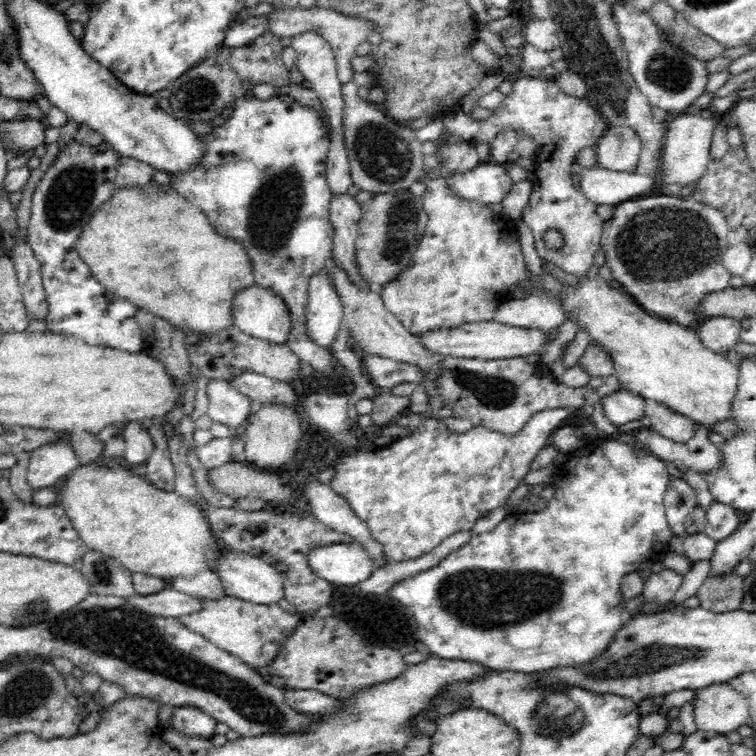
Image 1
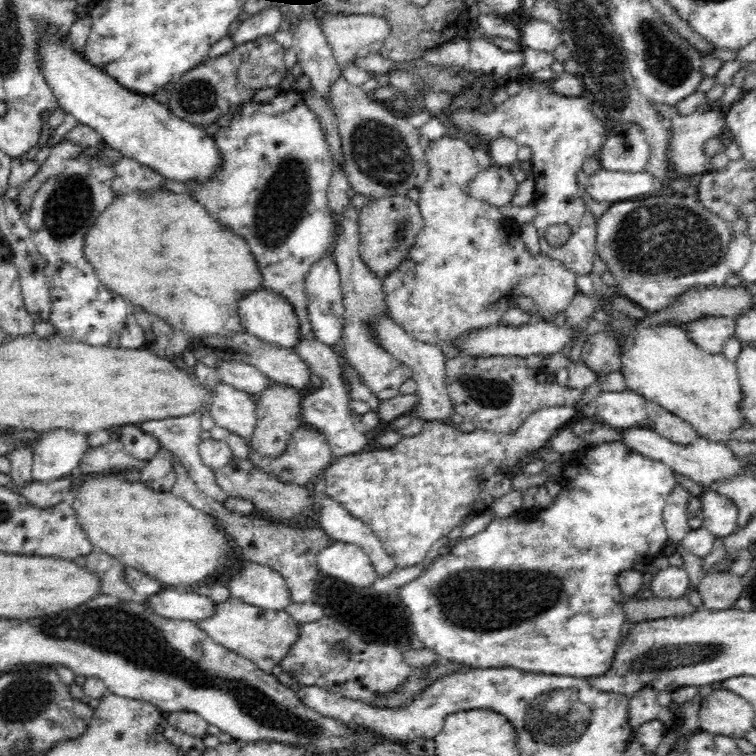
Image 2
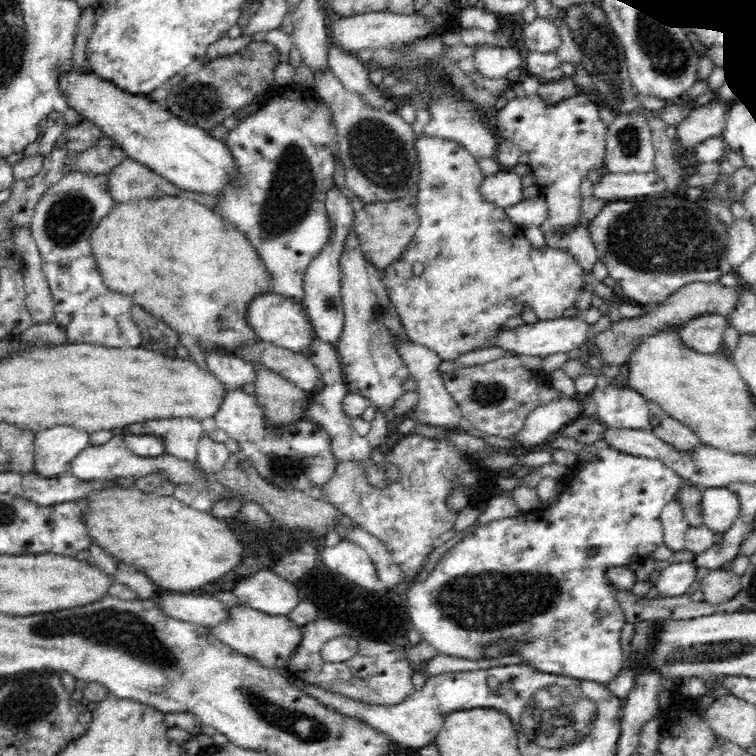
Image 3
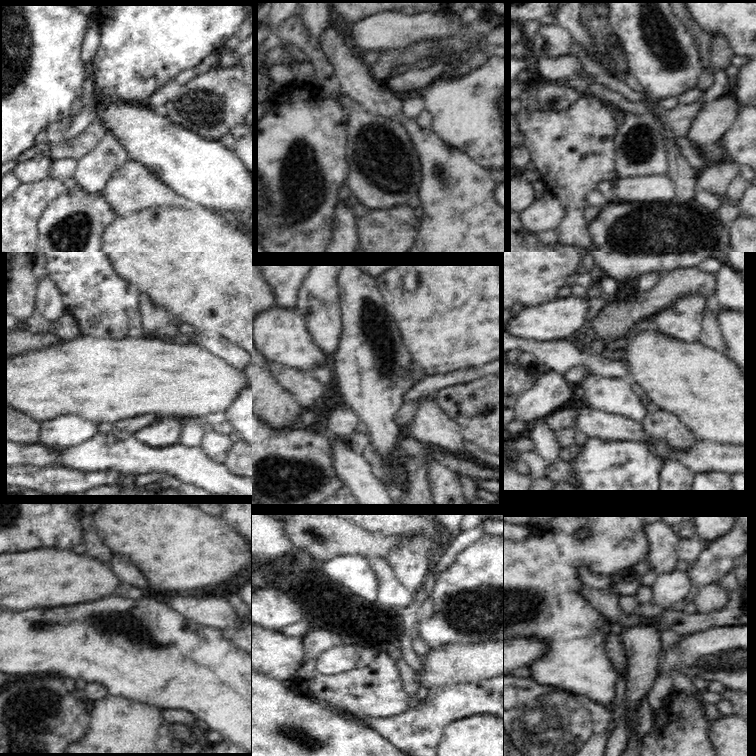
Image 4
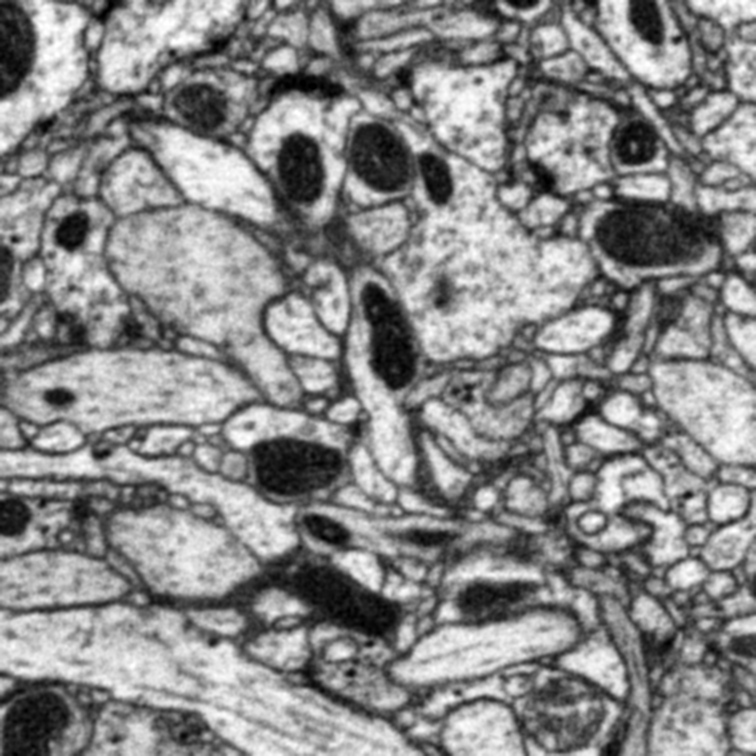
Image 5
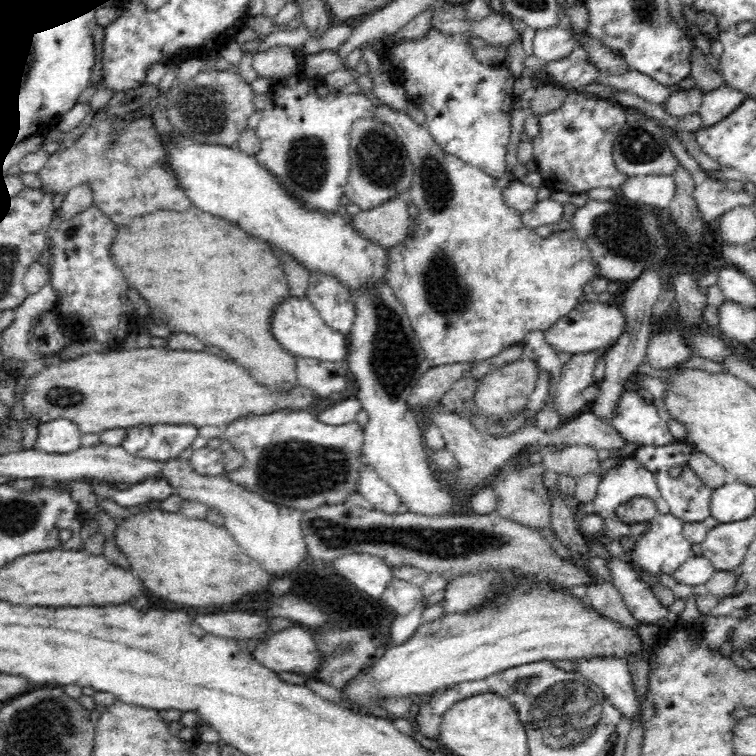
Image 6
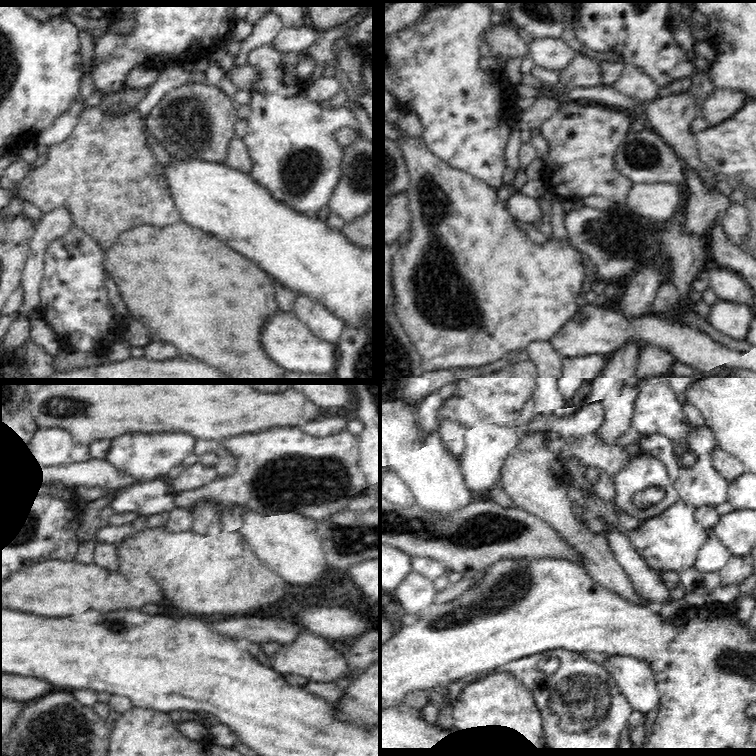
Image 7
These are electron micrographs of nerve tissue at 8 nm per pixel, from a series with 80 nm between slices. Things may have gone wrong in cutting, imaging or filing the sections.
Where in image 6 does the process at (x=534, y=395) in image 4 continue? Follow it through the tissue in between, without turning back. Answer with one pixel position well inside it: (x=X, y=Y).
(x=569, y=399)

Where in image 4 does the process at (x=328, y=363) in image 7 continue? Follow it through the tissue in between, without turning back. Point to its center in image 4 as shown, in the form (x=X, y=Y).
(x=280, y=335)

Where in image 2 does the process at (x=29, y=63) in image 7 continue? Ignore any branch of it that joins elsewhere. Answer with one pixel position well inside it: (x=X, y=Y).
(x=10, y=10)

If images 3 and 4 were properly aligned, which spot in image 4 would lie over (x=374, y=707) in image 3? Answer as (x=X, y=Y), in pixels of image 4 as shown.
(x=372, y=717)

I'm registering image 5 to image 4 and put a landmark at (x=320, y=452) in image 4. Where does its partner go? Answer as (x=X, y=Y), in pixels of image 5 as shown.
(x=325, y=438)

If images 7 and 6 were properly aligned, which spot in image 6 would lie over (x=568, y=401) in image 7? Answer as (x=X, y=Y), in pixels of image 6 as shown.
(x=574, y=405)

